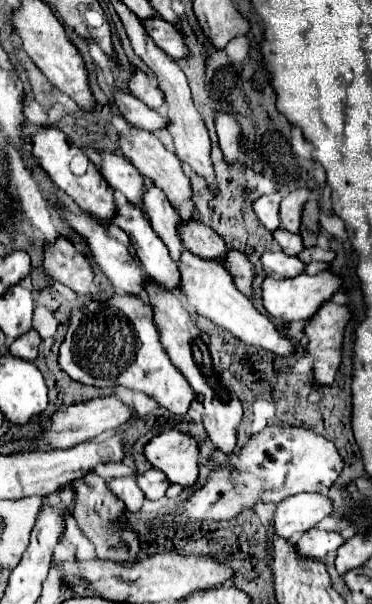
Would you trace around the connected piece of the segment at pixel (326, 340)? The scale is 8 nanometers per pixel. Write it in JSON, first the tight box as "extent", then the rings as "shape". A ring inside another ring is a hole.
{"extent":[305,302,351,384],"shape":[[[325,302],[311,318],[305,334],[309,338],[309,354],[313,358],[313,376],[317,384],[331,384],[341,364],[343,332],[351,320],[347,306]]]}

